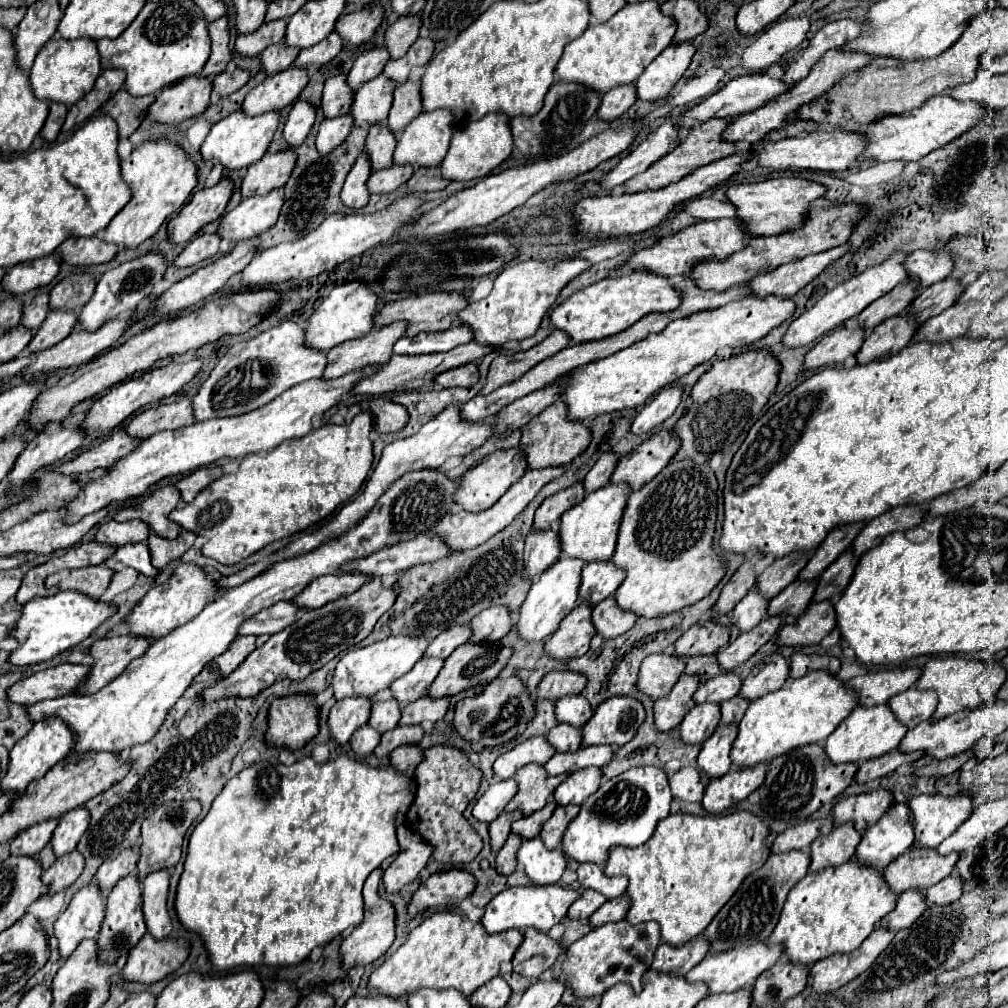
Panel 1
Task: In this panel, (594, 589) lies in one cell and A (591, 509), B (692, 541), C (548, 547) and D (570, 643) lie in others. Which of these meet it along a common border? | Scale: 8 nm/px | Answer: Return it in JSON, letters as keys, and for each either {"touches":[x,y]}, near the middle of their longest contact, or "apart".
{"A":{"touches":[598,559]},"B":{"touches":[623,578]},"C":"apart","D":{"touches":[587,601]}}

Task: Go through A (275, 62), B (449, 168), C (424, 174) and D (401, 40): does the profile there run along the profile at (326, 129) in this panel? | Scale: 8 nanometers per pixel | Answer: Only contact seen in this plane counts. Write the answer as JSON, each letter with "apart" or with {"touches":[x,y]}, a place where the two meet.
{"A":"apart","B":"apart","C":"apart","D":"apart"}

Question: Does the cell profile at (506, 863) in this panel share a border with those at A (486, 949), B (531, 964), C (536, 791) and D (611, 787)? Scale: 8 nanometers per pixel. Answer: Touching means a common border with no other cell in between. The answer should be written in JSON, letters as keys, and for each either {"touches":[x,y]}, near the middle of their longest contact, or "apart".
{"A":"apart","B":"apart","C":"apart","D":"apart"}

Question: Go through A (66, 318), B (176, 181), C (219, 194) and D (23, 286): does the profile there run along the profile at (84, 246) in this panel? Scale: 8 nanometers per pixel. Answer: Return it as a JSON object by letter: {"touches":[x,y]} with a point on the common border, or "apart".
{"A":"apart","B":{"touches":[108,241]},"C":"apart","D":{"touches":[61,255]}}

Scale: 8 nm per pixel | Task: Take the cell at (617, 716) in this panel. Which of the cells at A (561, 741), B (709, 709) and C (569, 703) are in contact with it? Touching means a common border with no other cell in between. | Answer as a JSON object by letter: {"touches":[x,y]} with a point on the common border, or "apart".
{"A":{"touches":[582,737]},"B":"apart","C":{"touches":[588,719]}}

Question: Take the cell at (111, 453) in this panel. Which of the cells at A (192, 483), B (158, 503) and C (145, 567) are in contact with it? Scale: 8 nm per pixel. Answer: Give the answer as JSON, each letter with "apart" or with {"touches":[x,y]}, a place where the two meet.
{"A":"apart","B":"apart","C":"apart"}

